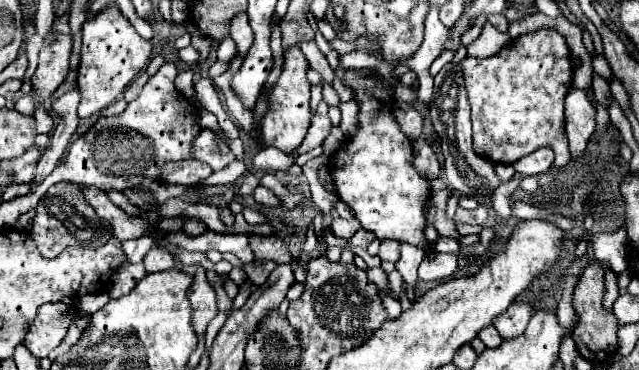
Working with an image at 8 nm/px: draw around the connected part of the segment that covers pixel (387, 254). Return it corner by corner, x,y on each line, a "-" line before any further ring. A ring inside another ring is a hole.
382,240
378,256
380,256
380,260
398,262
398,260
400,260
400,248
398,248
398,242
396,242
396,240

